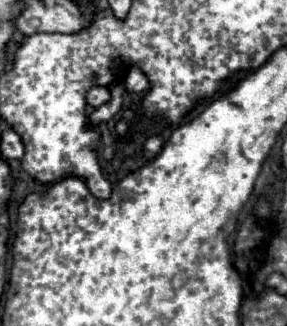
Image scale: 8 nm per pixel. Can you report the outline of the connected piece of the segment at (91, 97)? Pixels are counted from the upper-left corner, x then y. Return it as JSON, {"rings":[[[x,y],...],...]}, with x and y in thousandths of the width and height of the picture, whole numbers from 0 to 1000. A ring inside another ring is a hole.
{"rings":[[[362,264],[321,270],[321,276],[300,288],[300,313],[307,313],[321,331],[341,331],[341,325],[383,313],[383,282],[376,282],[376,270],[362,270]]]}

